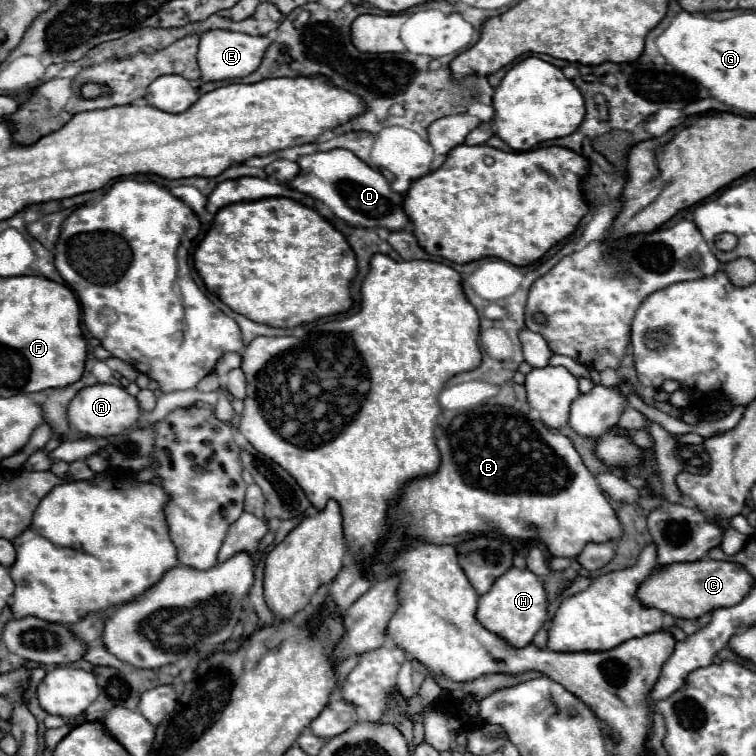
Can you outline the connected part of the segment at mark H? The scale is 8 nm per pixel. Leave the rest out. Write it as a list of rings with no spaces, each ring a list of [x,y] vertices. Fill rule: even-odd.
[[[509,568],[497,582],[491,586],[487,594],[479,598],[477,608],[477,620],[483,628],[503,638],[513,648],[525,648],[531,644],[533,636],[539,632],[539,628],[545,622],[547,614],[547,596],[541,580],[529,572],[519,568]]]

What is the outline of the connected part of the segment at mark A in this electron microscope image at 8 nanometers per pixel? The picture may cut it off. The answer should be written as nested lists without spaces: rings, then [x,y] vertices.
[[[95,384],[83,388],[69,404],[67,410],[67,422],[73,430],[77,430],[81,436],[89,438],[111,438],[119,436],[125,430],[133,428],[135,422],[139,420],[141,410],[137,406],[137,400],[127,394],[125,388],[113,386],[113,384]]]

